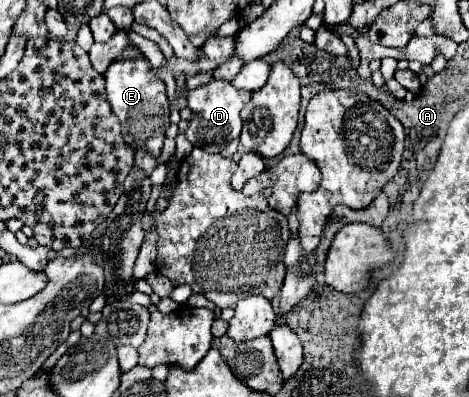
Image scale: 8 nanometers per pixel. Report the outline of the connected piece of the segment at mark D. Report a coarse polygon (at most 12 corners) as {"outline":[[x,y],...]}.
{"outline":[[210,80],[188,92],[186,138],[222,152],[252,92]]}

